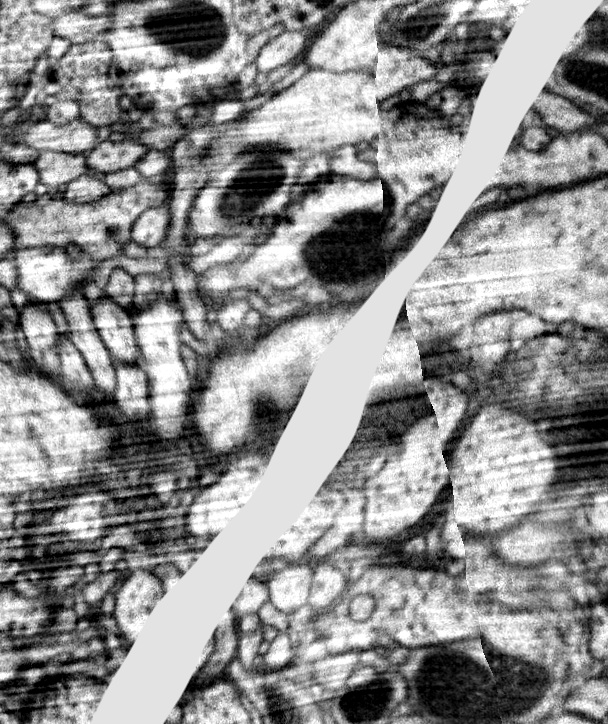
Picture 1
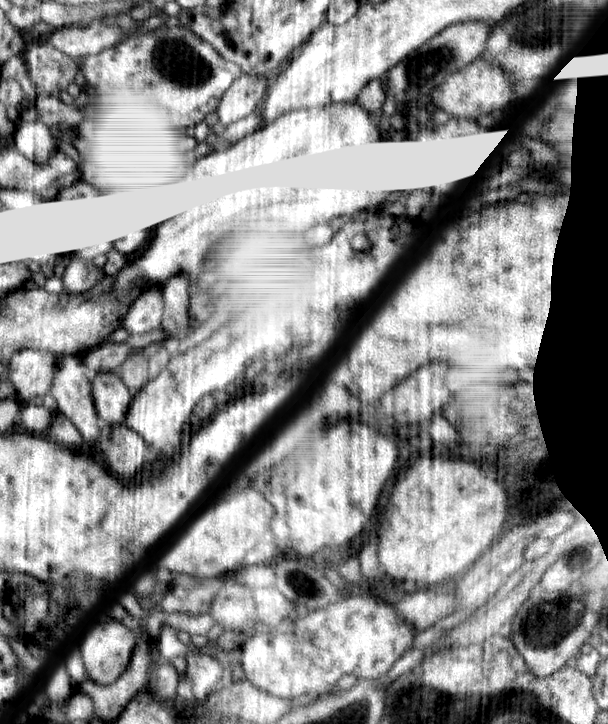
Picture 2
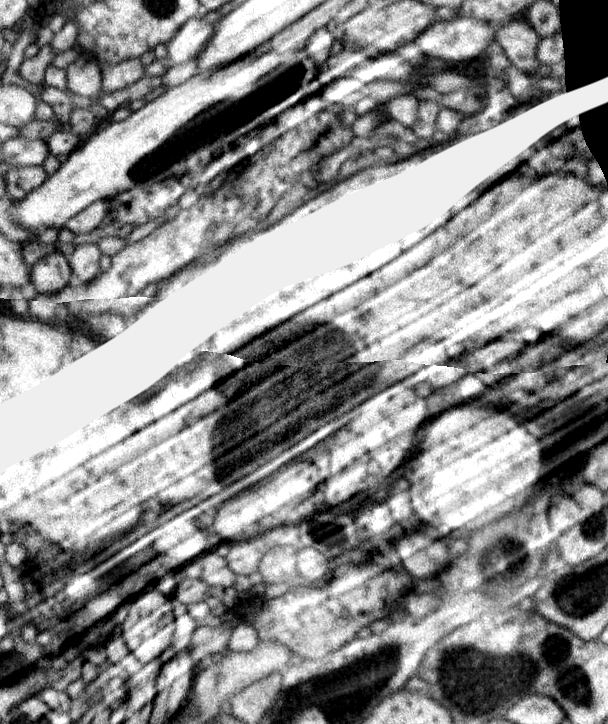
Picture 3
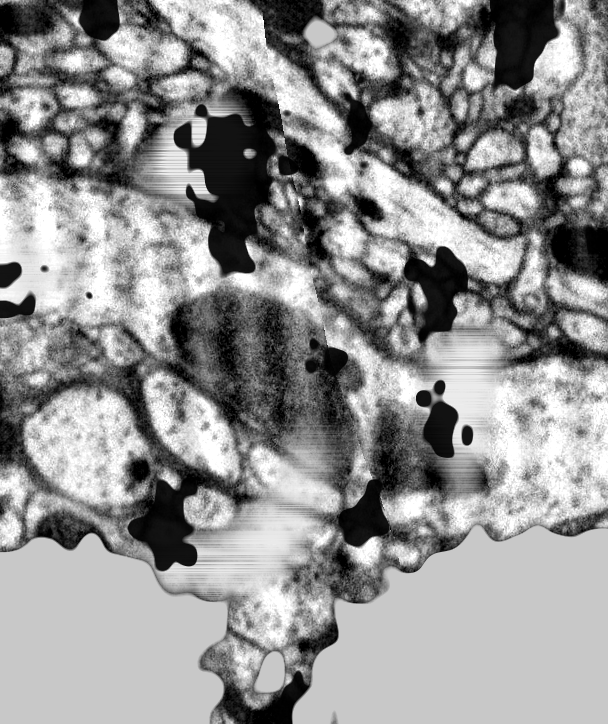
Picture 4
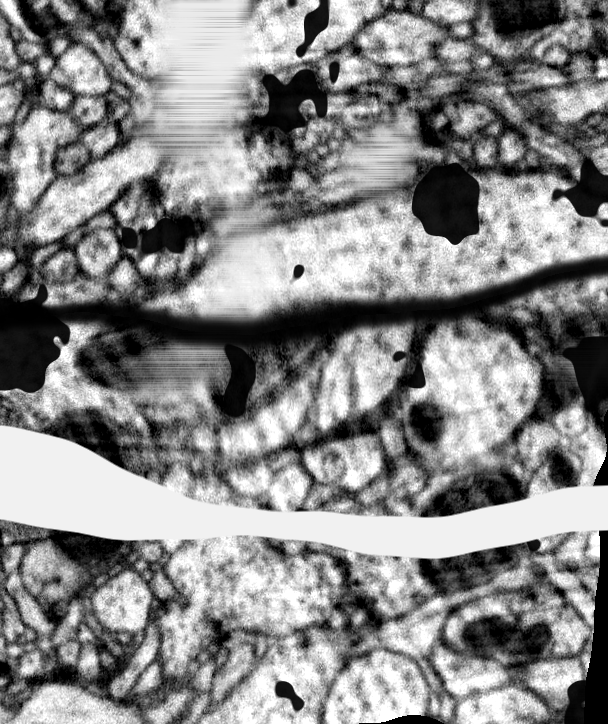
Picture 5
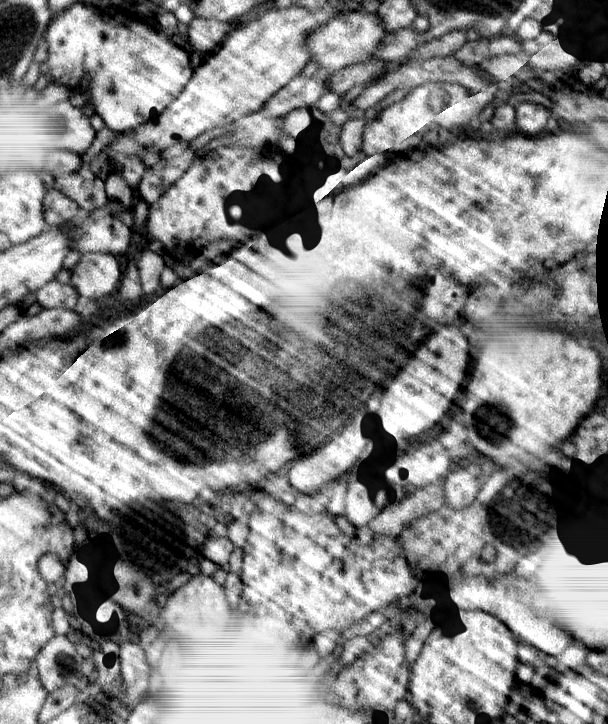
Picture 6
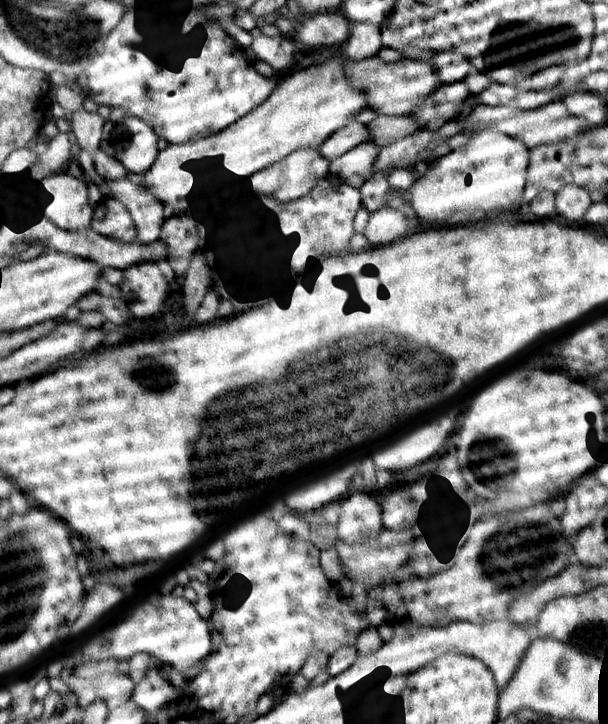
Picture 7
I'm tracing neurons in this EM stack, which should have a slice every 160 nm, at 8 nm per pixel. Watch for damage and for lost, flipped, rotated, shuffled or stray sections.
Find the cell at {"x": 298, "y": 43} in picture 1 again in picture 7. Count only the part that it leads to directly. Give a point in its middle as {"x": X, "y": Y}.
{"x": 277, "y": 52}

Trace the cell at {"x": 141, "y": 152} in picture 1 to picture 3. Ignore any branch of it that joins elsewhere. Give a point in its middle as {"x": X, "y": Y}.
{"x": 17, "y": 153}

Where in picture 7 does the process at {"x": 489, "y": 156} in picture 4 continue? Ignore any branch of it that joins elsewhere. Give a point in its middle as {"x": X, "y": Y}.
{"x": 132, "y": 141}

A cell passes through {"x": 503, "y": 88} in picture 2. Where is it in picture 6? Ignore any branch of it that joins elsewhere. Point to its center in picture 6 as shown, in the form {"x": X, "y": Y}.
{"x": 348, "y": 39}

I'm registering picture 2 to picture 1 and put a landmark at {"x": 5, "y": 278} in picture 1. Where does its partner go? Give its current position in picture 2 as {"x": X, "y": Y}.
{"x": 11, "y": 372}

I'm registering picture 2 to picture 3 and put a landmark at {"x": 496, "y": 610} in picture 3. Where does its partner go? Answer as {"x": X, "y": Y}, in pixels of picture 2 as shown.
{"x": 471, "y": 645}

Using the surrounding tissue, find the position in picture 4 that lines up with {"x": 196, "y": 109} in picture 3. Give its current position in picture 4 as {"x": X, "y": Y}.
{"x": 323, "y": 151}

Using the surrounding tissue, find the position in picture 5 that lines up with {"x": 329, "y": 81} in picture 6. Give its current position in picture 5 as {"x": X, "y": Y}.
{"x": 350, "y": 74}

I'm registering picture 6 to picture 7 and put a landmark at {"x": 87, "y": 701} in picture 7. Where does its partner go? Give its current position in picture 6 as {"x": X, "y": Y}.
{"x": 122, "y": 695}

